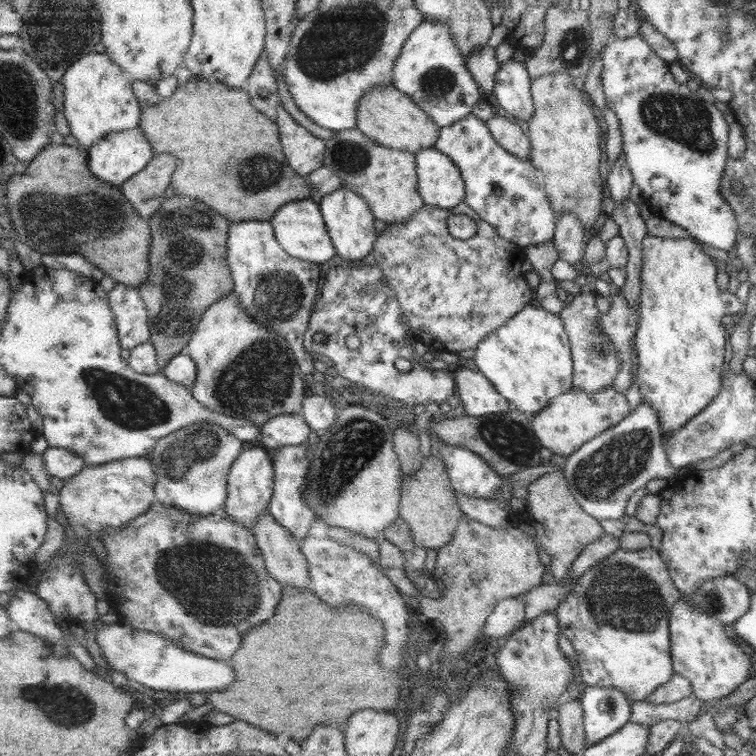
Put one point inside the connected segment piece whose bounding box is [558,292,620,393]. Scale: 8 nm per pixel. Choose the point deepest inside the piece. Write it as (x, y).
(596, 360)

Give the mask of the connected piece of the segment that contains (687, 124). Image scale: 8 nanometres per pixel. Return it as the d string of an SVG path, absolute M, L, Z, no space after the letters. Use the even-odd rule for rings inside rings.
M638 35L623 39L616 39L613 37L607 42L607 45L601 52L600 78L606 106L613 112L613 114L615 114L619 123L625 166L627 166L631 174L632 182L635 183L635 186L639 186L641 200L648 206L653 216L658 216L659 218L663 218L663 220L669 220L669 222L672 222L675 226L679 226L679 228L685 230L685 232L693 237L698 243L712 246L713 248L717 248L717 250L730 250L735 242L740 239L740 234L737 230L737 223L735 222L734 217L735 214L733 214L731 207L724 201L724 198L721 198L722 189L720 179L723 178L723 174L725 174L725 164L727 164L728 158L726 147L727 123L725 123L722 113L715 108L714 104L705 102L697 96L691 85L677 84L673 80L671 73L669 73L668 64L662 59L659 59ZM657 176L667 179L668 186L665 186L663 190L655 190L649 183L651 178L657 178Z

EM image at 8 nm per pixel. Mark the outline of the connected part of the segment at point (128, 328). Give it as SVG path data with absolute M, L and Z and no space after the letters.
M117 282L109 293L122 348L131 351L149 341L152 335L151 324L147 304L139 288Z

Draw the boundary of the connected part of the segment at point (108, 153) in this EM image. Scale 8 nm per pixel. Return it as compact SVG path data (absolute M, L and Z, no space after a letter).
M139 126L133 130L108 134L97 145L93 145L88 150L88 154L90 156L91 172L97 178L121 188L123 183L129 181L136 174L142 173L150 165L156 152L154 151L154 146L151 146L149 139Z

